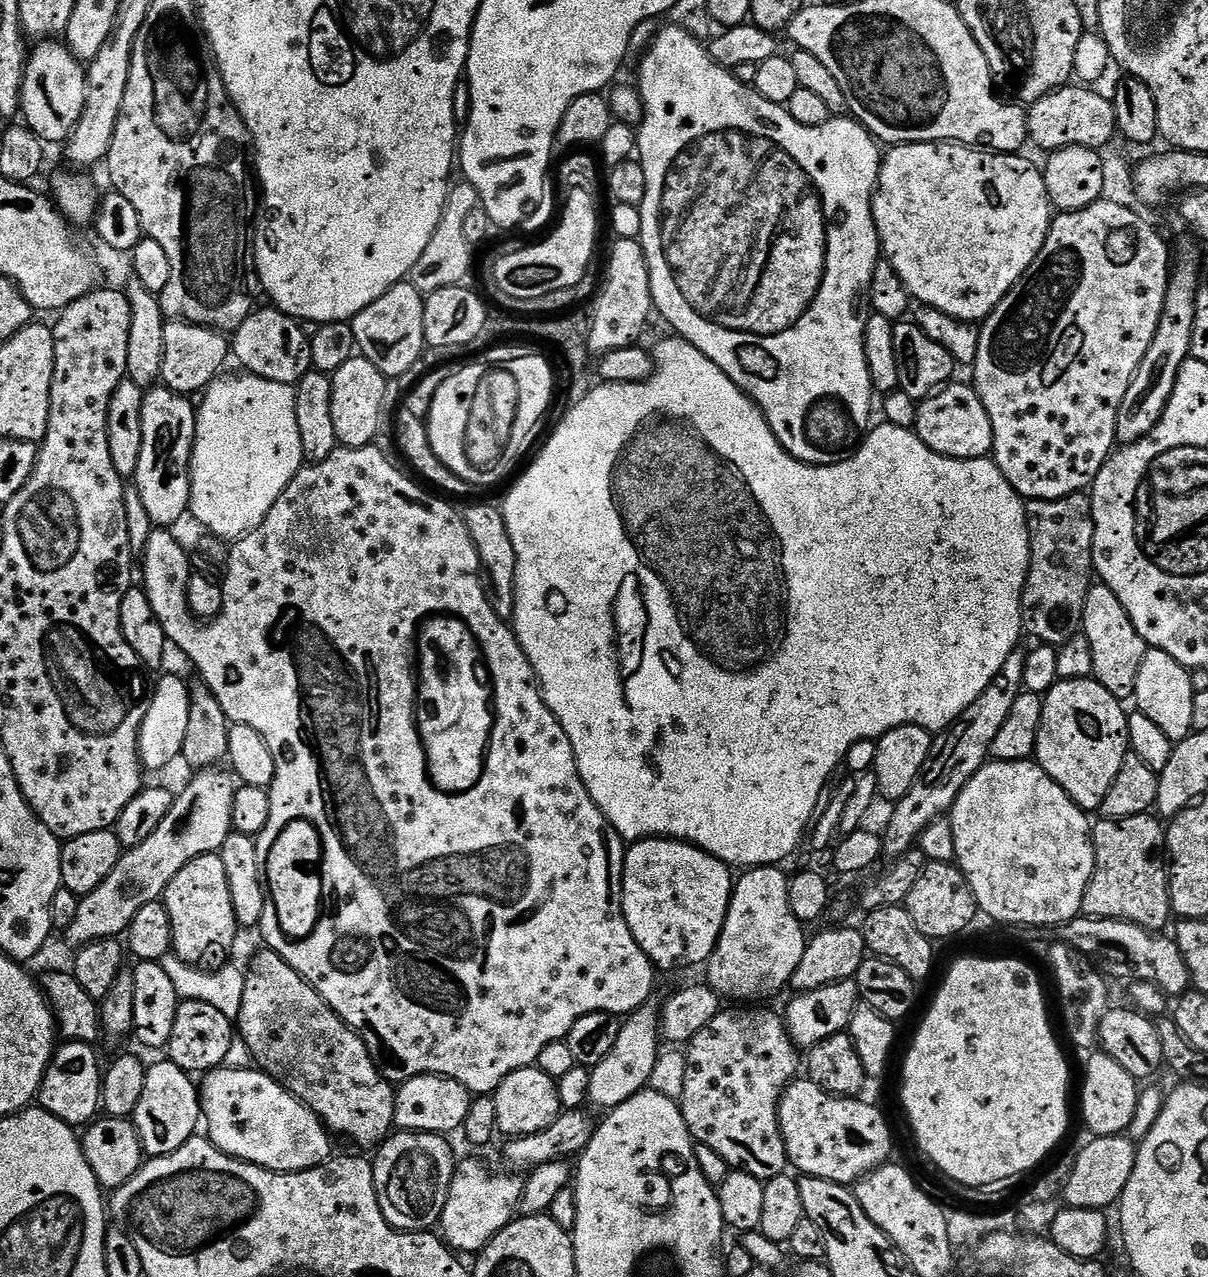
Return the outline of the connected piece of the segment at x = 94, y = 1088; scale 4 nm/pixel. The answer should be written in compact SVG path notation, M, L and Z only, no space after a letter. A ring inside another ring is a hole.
M69 1040L57 1047L40 1087L39 1107L73 1126L86 1126L99 1115L102 1068L94 1049L91 1043L80 1040Z

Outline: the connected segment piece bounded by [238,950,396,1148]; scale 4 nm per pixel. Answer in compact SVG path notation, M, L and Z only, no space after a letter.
M263 950L246 967L246 975L244 978L244 989L242 990L242 1006L240 1007L240 1015L238 1017L238 1036L244 1039L243 1047L252 1055L255 1067L273 1076L277 1082L284 1085L292 1095L297 1096L308 1109L313 1112L319 1120L322 1121L329 1133L340 1136L345 1136L348 1140L353 1140L356 1144L361 1144L362 1147L368 1148L379 1146L388 1139L390 1133L393 1131L396 1119L394 1118L394 1106L396 1105L396 1088L386 1079L378 1070L378 1066L372 1060L370 1050L362 1042L362 1038L355 1032L354 1029L349 1028L345 1024L344 1019L334 1011L334 1009L320 997L314 989L308 985L308 981L302 979L294 969L290 967L284 959L280 957L277 952L271 950Z

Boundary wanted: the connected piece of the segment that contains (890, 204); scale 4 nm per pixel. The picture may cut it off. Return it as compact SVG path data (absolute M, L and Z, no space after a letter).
M955 142L898 144L889 147L883 153L880 177L876 183L876 192L872 195L872 213L880 235L883 259L888 260L890 266L894 266L894 270L898 270L898 278L902 278L909 297L913 301L921 300L919 303L923 307L937 308L944 314L950 314L959 320L982 322L995 310L998 302L1002 302L1002 298L1018 282L1018 278L1022 278L1022 274L1026 274L1030 262L1034 262L1034 258L1038 258L1038 250L1042 250L1042 246L1046 242L1054 219L1054 209L1051 200L1048 199L1043 171L1039 167L1035 168L1030 161L1023 160L1022 157L1023 155L1020 154L1001 154Z

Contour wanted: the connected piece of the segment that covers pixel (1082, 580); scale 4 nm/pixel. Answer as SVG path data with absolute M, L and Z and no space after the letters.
M1075 492L1072 496L1058 498L1057 500L1029 500L1026 504L1028 514L1028 533L1030 534L1030 562L1028 563L1028 577L1026 586L1022 590L1022 602L1020 603L1020 618L1025 633L1033 636L1033 641L1041 644L1059 646L1064 644L1072 636L1081 631L1084 622L1084 607L1088 591L1094 587L1094 569L1092 566L1092 551L1094 550L1094 518L1092 517L1092 502L1084 492Z

